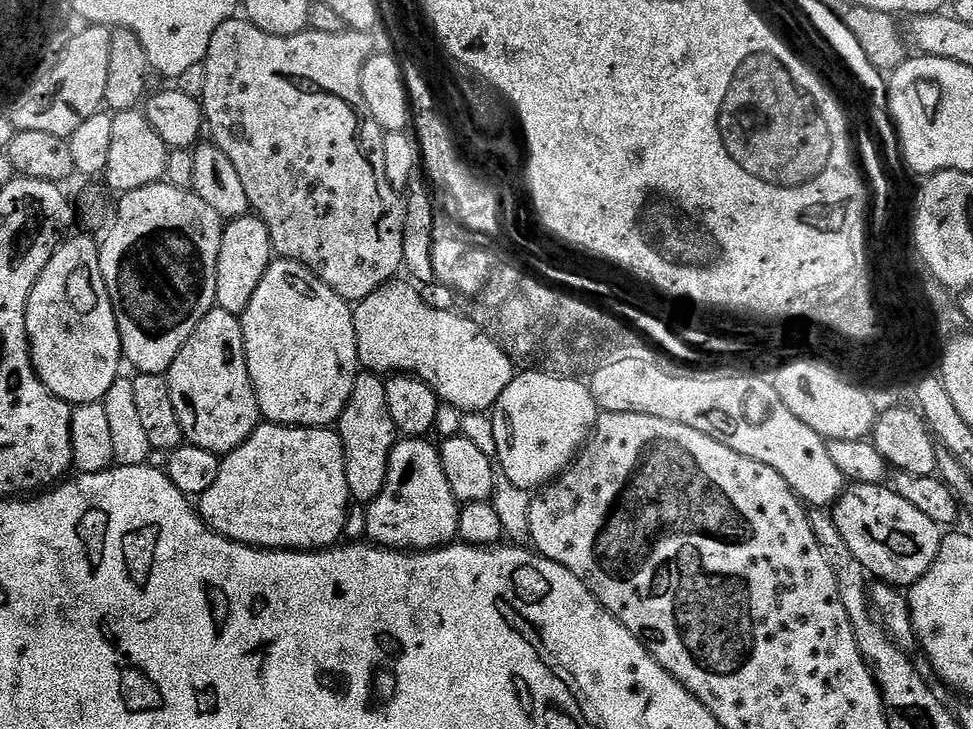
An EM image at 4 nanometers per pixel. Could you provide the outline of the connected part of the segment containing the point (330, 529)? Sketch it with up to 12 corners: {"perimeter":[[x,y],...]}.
{"perimeter":[[261,422],[200,519],[251,548],[344,535],[344,442]]}

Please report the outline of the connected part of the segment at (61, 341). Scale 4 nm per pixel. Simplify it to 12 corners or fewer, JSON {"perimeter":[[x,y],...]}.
{"perimeter":[[71,236],[28,299],[36,377],[99,404],[122,365],[100,244]]}

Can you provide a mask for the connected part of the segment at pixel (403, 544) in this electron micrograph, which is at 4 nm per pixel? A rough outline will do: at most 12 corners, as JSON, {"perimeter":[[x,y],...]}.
{"perimeter":[[400,438],[366,536],[398,552],[457,539],[439,447]]}

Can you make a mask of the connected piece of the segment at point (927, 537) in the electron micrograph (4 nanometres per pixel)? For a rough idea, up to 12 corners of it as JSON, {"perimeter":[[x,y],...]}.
{"perimeter":[[852,484],[830,512],[879,583],[907,590],[942,528],[884,484]]}

